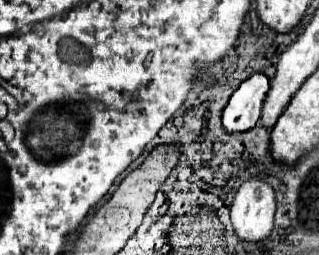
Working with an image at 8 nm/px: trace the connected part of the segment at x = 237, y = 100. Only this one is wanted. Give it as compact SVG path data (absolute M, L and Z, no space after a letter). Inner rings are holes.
M255 72L239 84L229 104L223 110L223 126L227 132L251 130L259 116L265 94L269 90L269 78L263 72Z

